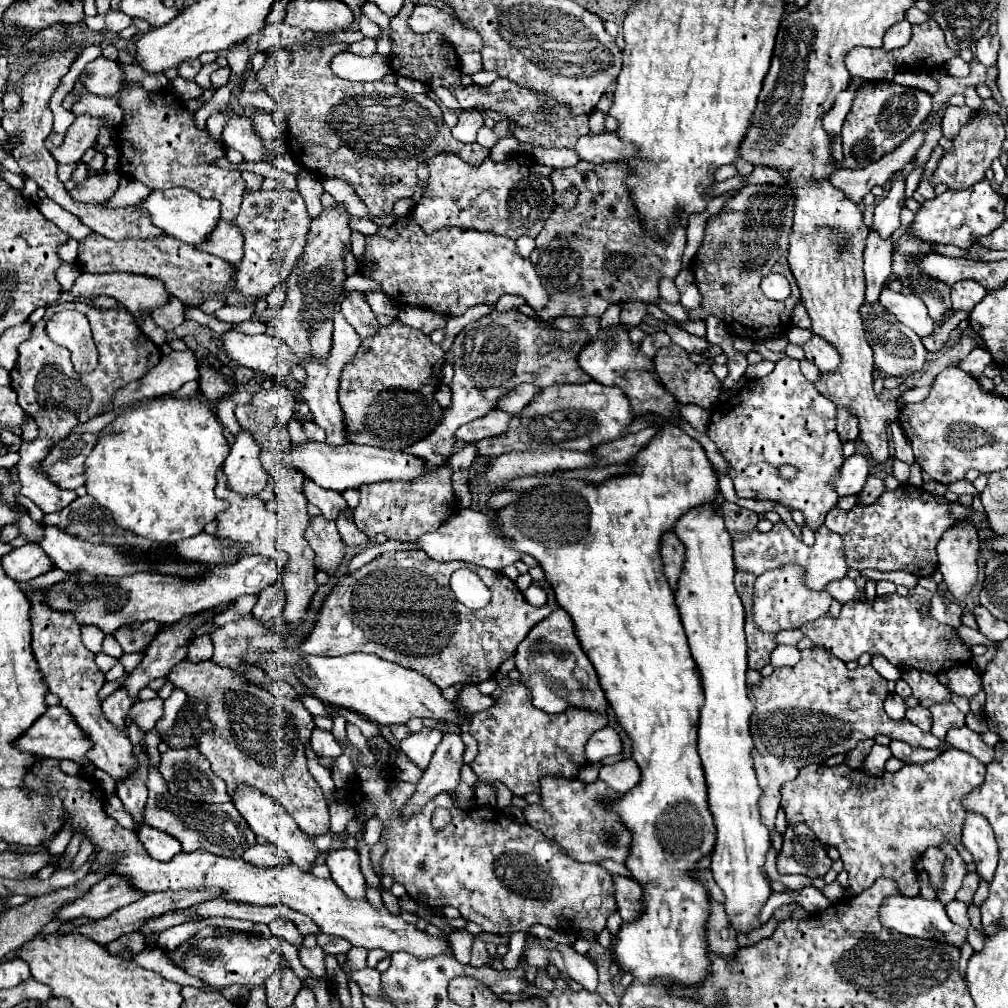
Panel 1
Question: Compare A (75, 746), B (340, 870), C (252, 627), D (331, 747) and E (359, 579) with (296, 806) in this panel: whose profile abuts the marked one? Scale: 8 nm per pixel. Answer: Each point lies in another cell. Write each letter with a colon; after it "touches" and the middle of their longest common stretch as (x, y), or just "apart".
A: apart
B: apart
C: touches (226, 667)
D: touches (310, 734)
E: apart

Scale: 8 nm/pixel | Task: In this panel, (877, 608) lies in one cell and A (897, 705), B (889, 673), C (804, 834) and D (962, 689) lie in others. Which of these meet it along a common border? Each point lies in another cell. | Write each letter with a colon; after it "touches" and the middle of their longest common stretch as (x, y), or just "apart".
A: apart
B: touches (888, 661)
C: apart
D: touches (957, 665)

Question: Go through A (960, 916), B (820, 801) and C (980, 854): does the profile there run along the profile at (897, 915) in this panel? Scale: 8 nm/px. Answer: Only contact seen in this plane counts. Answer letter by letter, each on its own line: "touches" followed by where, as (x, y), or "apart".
A: touches (951, 919)
B: touches (910, 895)
C: apart

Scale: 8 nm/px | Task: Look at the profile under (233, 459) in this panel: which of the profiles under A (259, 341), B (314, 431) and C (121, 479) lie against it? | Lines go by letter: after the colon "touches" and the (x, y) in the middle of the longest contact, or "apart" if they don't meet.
A: apart
B: apart
C: touches (226, 457)

